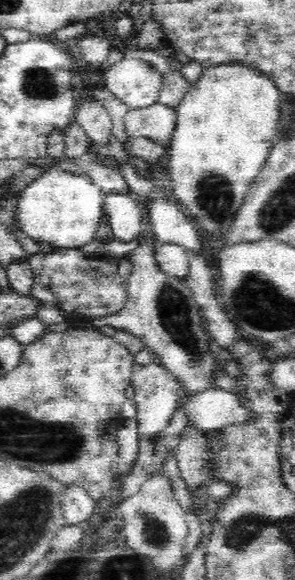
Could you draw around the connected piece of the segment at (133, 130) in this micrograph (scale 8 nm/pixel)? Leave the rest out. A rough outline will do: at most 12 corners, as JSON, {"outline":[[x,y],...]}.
{"outline":[[158,102],[129,109],[129,139],[172,141],[176,110]]}

